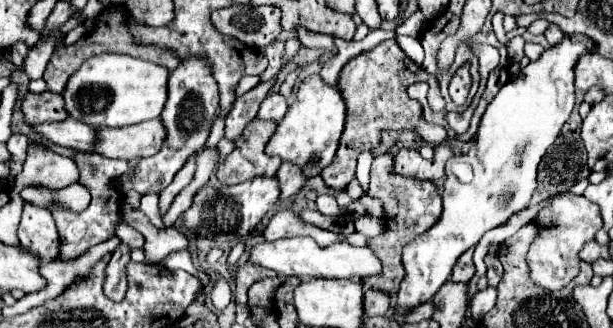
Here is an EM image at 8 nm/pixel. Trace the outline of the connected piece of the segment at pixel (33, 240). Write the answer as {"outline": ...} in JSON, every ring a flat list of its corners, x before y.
{"outline":[[25,202,19,224,19,242,41,258,57,260,61,254,61,238,51,212]]}

